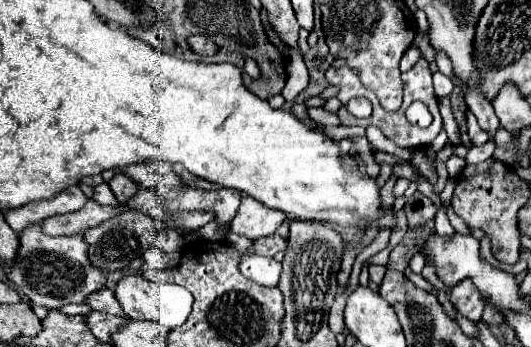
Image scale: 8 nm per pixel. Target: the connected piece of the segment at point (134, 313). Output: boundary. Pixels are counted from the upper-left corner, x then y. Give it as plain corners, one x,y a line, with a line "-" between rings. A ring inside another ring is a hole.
131,274
131,276
125,276
123,280
119,280
117,290
115,290
115,298
119,300
127,318
131,318
131,320
153,320
153,322
167,326
167,330
179,328
187,320
187,316
191,314
191,304
193,304
189,290
185,290
183,286
155,284
155,282
145,280
141,274

